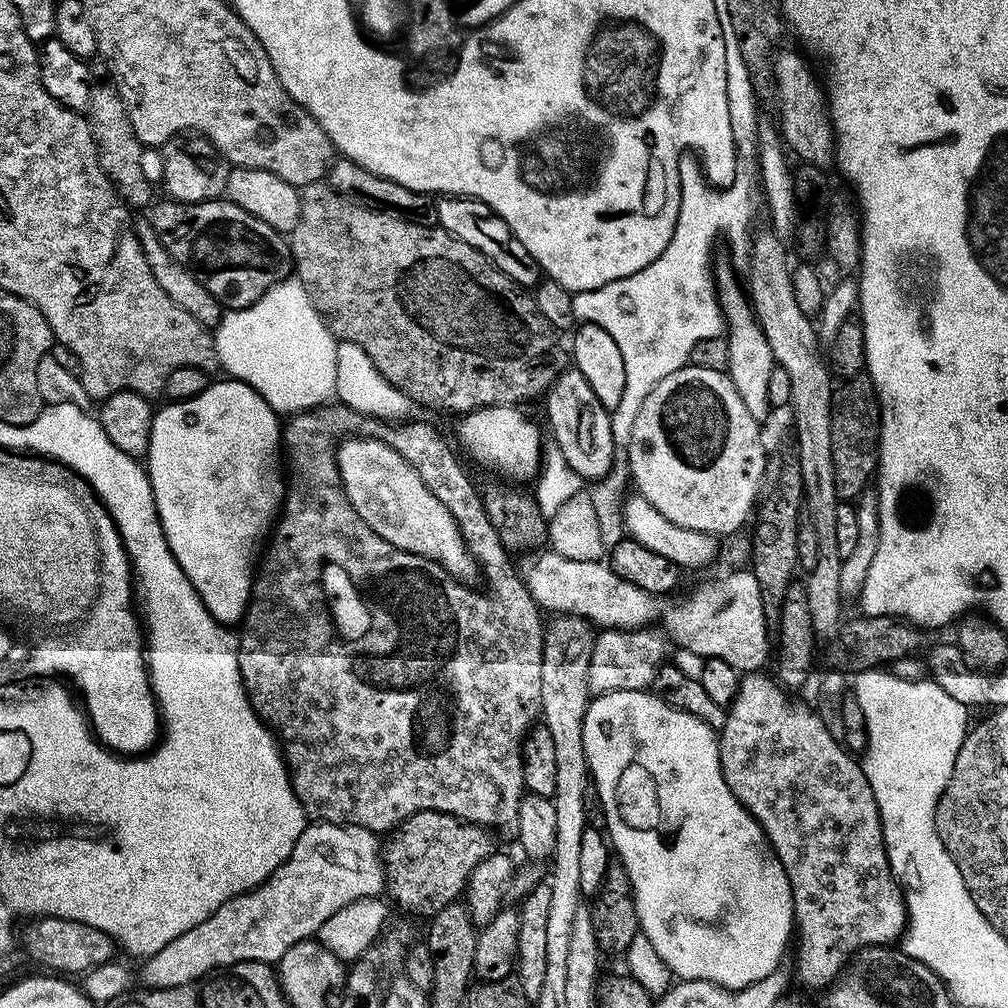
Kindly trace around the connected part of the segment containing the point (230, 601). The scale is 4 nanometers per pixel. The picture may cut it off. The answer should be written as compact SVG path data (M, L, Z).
M223 379L217 384L216 381L209 383L208 388L202 390L202 394L198 394L194 398L165 403L165 408L161 412L159 409L153 415L150 446L146 457L146 471L148 480L152 484L152 493L156 499L156 509L160 515L160 525L164 531L164 537L178 562L178 566L182 566L186 578L200 595L200 601L204 603L209 614L222 625L236 626L243 621L244 613L248 611L248 602L252 599L254 565L258 560L256 547L260 543L261 547L265 543L266 537L273 531L278 520L278 513L284 503L286 476L282 471L282 420L276 417L275 410L268 405L271 403L256 393L248 384L243 384L241 380Z

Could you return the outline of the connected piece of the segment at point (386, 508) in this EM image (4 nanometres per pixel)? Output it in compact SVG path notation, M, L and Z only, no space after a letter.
M357 435L339 441L336 465L350 506L354 506L362 523L370 526L374 534L398 550L433 560L447 570L453 580L472 582L478 576L476 558L462 538L450 510L446 510L446 506L434 498L434 494L406 462L406 458L402 458L402 454L398 454L383 440Z

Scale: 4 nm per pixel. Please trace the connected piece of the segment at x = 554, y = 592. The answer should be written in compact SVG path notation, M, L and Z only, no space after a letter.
M544 550L522 568L522 579L532 600L552 614L580 616L600 630L635 630L651 625L656 616L657 597L626 582L611 566L600 560L571 561L553 550Z

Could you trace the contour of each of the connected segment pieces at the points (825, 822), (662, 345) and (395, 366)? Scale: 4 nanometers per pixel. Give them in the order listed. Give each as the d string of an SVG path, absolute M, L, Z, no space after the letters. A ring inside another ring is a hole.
M757 670L741 675L738 694L726 709L728 717L724 727L718 732L720 771L724 773L726 786L730 786L736 801L760 823L765 840L768 841L772 851L782 862L782 866L786 870L786 878L790 878L790 890L796 911L794 928L798 933L798 940L800 936L800 945L796 948L795 979L797 976L808 988L824 990L835 981L837 976L843 973L848 961L862 949L895 945L906 931L908 910L904 903L904 893L888 868L888 855L884 849L884 831L880 821L880 811L874 802L874 790L870 790L870 782L866 778L861 761L841 741L834 739L830 730L826 730L819 712L813 710L809 705L808 709L806 705L791 700L788 697L791 695L773 677L772 681L770 677L763 676L762 673L763 671Z
M729 20L721 21L722 26L722 32L723 32L723 48L724 48L724 65L726 66L726 100L727 100L727 110L729 111L730 115L730 128L731 128L731 138L732 141L735 144L735 154L736 154L736 163L738 165L736 171L733 173L733 176L731 177L731 184L730 187L728 187L726 190L720 190L715 186L711 184L711 181L708 180L707 175L703 169L703 165L699 161L699 157L694 154L685 154L682 158L679 159L679 192L680 192L680 200L679 200L679 212L678 212L678 218L675 222L675 230L674 234L671 235L671 240L666 246L666 250L662 252L652 262L649 264L649 266L643 267L642 270L640 270L637 274L628 275L626 278L620 278L616 280L611 280L611 282L604 284L602 287L596 288L594 291L582 291L575 293L573 295L573 314L575 316L575 319L577 321L580 321L581 323L585 322L592 322L594 325L598 325L610 336L612 336L613 340L615 340L616 345L618 345L618 348L620 349L620 352L622 353L622 359L624 359L624 368L626 370L626 384L624 388L624 394L622 394L622 398L620 400L620 404L616 406L611 412L610 412L610 418L611 418L611 434L614 436L614 446L615 446L615 452L614 452L614 462L611 463L611 468L607 472L607 474L604 476L604 479L601 481L595 481L593 483L593 486L589 489L589 496L591 498L592 505L595 509L599 529L600 529L600 537L602 539L602 544L606 550L612 549L614 546L618 544L621 540L625 537L625 531L624 531L624 513L623 513L623 500L626 494L626 491L624 492L626 486L628 487L629 482L631 481L631 472L629 470L629 444L632 441L633 436L633 428L634 428L634 421L636 417L638 416L638 411L640 411L642 403L645 402L646 397L648 394L650 394L650 390L654 388L660 382L663 378L668 377L670 374L674 373L676 370L685 367L687 365L687 362L691 359L691 355L693 352L694 346L698 344L698 342L709 340L710 338L714 337L721 337L723 335L723 332L726 328L726 321L723 315L723 312L720 308L719 304L719 295L717 292L717 289L715 287L715 277L713 276L712 269L710 270L710 256L712 254L712 248L714 246L714 242L716 238L724 233L726 233L726 238L730 242L730 252L732 254L732 260L731 263L738 267L740 265L747 267L751 263L752 258L752 241L754 239L754 227L752 228L752 218L754 216L754 186L756 190L756 185L758 182L758 173L759 173L759 166L758 166L758 154L759 154L759 140L758 140L758 124L760 120L760 110L758 110L758 106L760 106L760 100L759 97L756 94L756 89L753 86L752 79L749 78L749 68L746 66L746 62L742 59L742 50L741 47L737 45L737 35L733 29L733 24Z
M327 182L306 185L299 189L299 193L298 226L294 226L290 234L295 279L304 285L313 306L323 316L325 324L337 341L362 346L362 350L366 350L370 362L374 362L374 366L386 378L386 382L393 384L413 405L453 408L454 411L460 412L459 414L467 414L476 411L477 408L516 406L521 403L519 400L528 400L531 396L543 397L547 393L548 387L558 375L558 368L555 368L550 361L540 359L552 348L554 329L539 312L535 299L529 293L527 296L524 293L527 291L521 285L506 274L502 274L502 270L498 270L498 266L494 266L481 252L474 250L474 246L462 242L462 238L454 238L454 234L439 226L416 224L381 207L358 206L342 198L342 194L338 194Z

